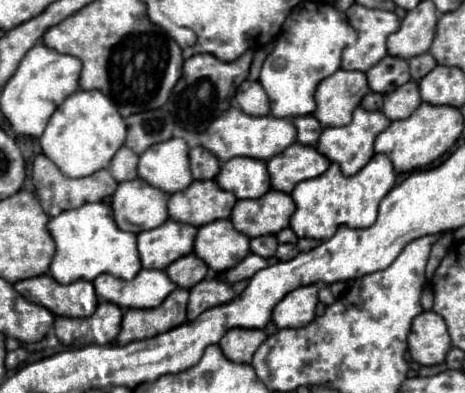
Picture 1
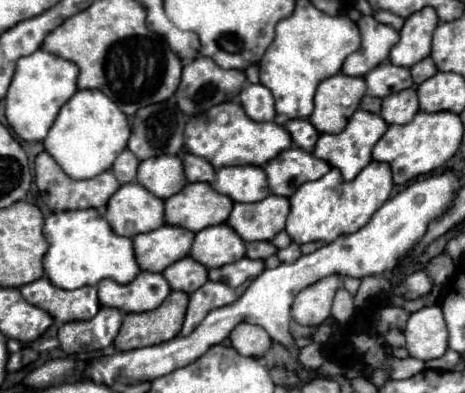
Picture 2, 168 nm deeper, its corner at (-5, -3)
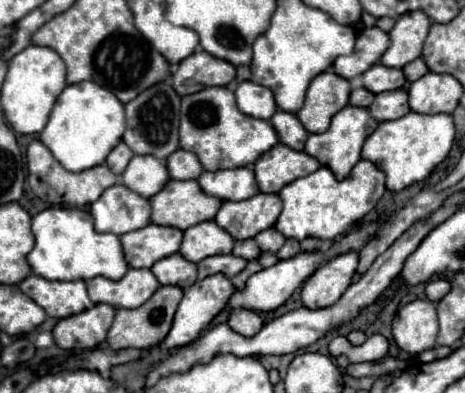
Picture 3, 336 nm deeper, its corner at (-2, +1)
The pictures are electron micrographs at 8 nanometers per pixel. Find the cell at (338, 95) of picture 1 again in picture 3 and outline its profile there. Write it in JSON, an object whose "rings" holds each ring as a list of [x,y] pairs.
{"rings":[[[333,71],[317,75],[311,81],[305,103],[297,113],[299,121],[309,133],[327,131],[331,117],[349,103],[349,93],[351,93],[349,81],[335,75]]]}

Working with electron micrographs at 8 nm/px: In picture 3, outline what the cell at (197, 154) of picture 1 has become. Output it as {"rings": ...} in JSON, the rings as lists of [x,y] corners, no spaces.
{"rings":[[[183,149],[173,151],[167,157],[165,165],[167,165],[171,179],[199,179],[199,175],[203,173],[199,159],[195,159],[195,155],[191,155],[191,151],[183,151]]]}

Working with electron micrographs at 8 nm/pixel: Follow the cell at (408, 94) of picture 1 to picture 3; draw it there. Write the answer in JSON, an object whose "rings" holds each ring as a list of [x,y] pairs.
{"rings":[[[395,89],[387,93],[375,95],[375,101],[369,107],[369,113],[381,123],[381,121],[391,121],[407,115],[411,109],[407,107],[407,91],[405,89]]]}

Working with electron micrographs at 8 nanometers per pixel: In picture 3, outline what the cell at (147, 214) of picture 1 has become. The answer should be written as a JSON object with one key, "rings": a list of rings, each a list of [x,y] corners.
{"rings":[[[113,185],[91,203],[89,213],[93,215],[95,231],[123,235],[145,227],[151,217],[151,207],[147,207],[147,199],[141,195],[127,191],[123,185]]]}

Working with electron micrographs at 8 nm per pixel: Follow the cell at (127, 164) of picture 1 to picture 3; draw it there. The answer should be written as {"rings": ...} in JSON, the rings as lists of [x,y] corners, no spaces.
{"rings":[[[121,141],[121,143],[109,153],[109,157],[107,157],[105,163],[111,167],[111,171],[115,171],[115,175],[121,175],[121,173],[125,171],[127,163],[131,161],[131,157],[133,157],[133,151]]]}

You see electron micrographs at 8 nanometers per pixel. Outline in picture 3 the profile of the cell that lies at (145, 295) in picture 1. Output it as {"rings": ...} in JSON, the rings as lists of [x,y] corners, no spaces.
{"rings":[[[129,269],[123,279],[111,281],[95,277],[87,281],[89,299],[94,304],[107,303],[111,307],[139,307],[159,287],[159,281],[149,269]]]}

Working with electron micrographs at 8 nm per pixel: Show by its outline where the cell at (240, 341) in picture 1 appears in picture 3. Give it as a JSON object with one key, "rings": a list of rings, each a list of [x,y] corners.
{"rings":[[[235,309],[231,315],[229,315],[229,321],[227,325],[239,333],[239,335],[255,335],[259,333],[259,329],[263,327],[263,319],[257,311],[251,311],[251,309]]]}

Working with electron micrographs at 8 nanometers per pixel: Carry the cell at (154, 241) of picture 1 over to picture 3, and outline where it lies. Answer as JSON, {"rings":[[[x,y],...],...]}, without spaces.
{"rings":[[[149,223],[147,227],[129,231],[119,239],[121,239],[123,255],[129,267],[151,267],[159,259],[179,251],[183,231],[175,227]]]}

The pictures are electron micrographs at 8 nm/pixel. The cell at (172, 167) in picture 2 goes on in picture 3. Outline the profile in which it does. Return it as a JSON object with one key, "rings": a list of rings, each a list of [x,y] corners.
{"rings":[[[135,155],[121,173],[121,183],[145,199],[155,195],[155,191],[159,191],[167,181],[167,167],[163,167],[163,161],[153,155]]]}

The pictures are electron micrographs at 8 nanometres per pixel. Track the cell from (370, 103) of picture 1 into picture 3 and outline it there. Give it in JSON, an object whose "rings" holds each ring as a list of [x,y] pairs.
{"rings":[[[359,87],[359,89],[353,89],[353,91],[351,91],[349,103],[355,105],[355,107],[369,107],[369,105],[373,103],[373,97],[375,97],[375,95],[373,95],[371,91]]]}

